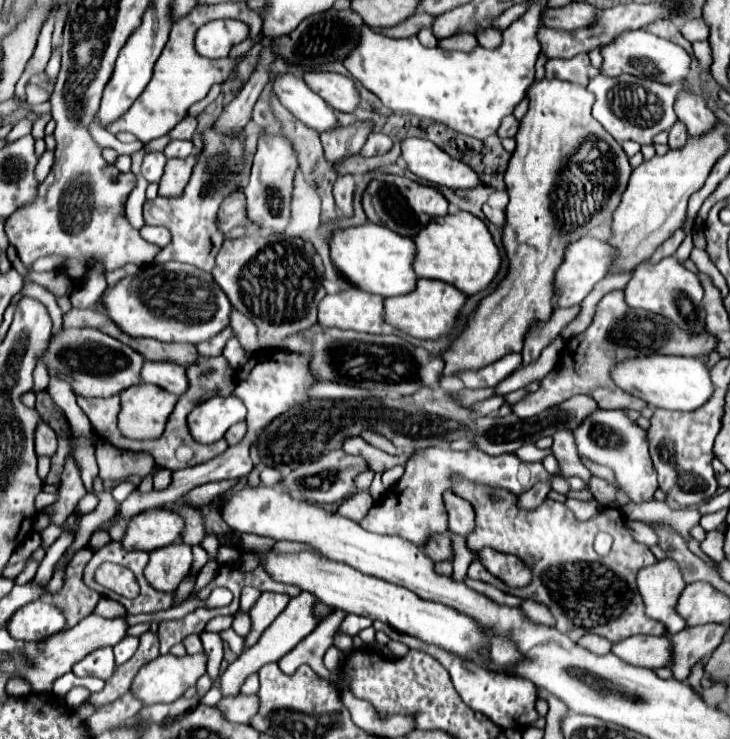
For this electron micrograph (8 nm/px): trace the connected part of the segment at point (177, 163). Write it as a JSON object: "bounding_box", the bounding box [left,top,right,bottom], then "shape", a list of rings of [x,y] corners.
{"bounding_box":[158,154,196,196],"shape":[[[192,154],[188,158],[184,158],[184,160],[170,158],[166,162],[166,170],[164,170],[164,176],[160,180],[158,194],[160,196],[180,196],[184,186],[190,180],[194,164],[196,164],[196,158]]]}

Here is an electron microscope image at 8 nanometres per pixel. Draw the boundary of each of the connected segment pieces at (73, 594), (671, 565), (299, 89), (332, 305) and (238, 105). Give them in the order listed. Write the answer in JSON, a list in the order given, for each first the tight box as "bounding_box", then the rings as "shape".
[{"bounding_box":[52,548,100,630],"shape":[[[90,548],[78,550],[72,562],[68,564],[68,570],[64,572],[64,586],[52,594],[52,604],[60,608],[66,618],[64,630],[76,626],[82,618],[92,614],[100,600],[100,594],[96,596],[96,592],[86,588],[82,582],[82,572],[84,572],[84,566],[90,562],[90,558],[92,558]]]},{"bounding_box":[636,558,686,634],"shape":[[[672,558],[658,560],[652,566],[646,566],[636,576],[638,590],[644,598],[644,608],[648,618],[664,624],[666,632],[676,634],[686,628],[684,620],[676,614],[674,606],[684,590],[686,582],[680,574],[678,564]]]},{"bounding_box":[272,74,336,132],"shape":[[[278,74],[272,82],[272,90],[282,106],[306,126],[318,132],[326,132],[336,126],[334,110],[318,94],[314,94],[302,78],[294,74]]]},{"bounding_box":[318,288,384,334],"shape":[[[350,288],[338,294],[326,294],[320,302],[318,322],[324,326],[340,326],[364,334],[378,334],[382,326],[384,298]]]},{"bounding_box":[216,48,276,134],"shape":[[[266,48],[262,52],[260,62],[258,62],[254,74],[250,76],[250,80],[244,84],[240,94],[218,116],[216,126],[220,126],[220,130],[224,130],[224,134],[236,134],[236,130],[244,130],[246,124],[252,120],[252,108],[254,108],[260,92],[264,90],[264,86],[270,80],[268,78],[270,76],[270,62],[274,58],[276,58],[276,54],[272,52],[272,48]]]}]

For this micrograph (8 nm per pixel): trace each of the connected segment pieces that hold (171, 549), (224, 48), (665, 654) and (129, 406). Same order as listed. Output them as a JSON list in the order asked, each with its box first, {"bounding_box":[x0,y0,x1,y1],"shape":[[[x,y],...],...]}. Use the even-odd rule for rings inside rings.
[{"bounding_box":[144,542,192,592],"shape":[[[182,542],[164,546],[150,552],[144,578],[160,592],[174,592],[178,584],[188,576],[192,566],[192,550]]]},{"bounding_box":[196,20,248,58],"shape":[[[212,20],[196,32],[196,52],[204,58],[224,58],[234,44],[248,38],[248,26],[240,20]]]},{"bounding_box":[612,636,672,670],"shape":[[[632,636],[614,644],[612,652],[628,664],[652,670],[672,664],[672,642],[668,636]]]},{"bounding_box":[118,384,178,440],"shape":[[[154,384],[130,386],[120,392],[122,410],[118,414],[118,428],[130,440],[154,440],[160,438],[174,410],[178,398]]]}]

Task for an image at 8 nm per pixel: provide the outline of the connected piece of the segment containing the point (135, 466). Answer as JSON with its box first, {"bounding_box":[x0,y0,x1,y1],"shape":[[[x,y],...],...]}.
{"bounding_box":[96,440,154,481],"shape":[[[98,440],[96,444],[96,460],[100,468],[102,480],[123,481],[131,475],[144,478],[154,460],[150,456],[140,456],[142,452],[117,449],[106,440]]]}

